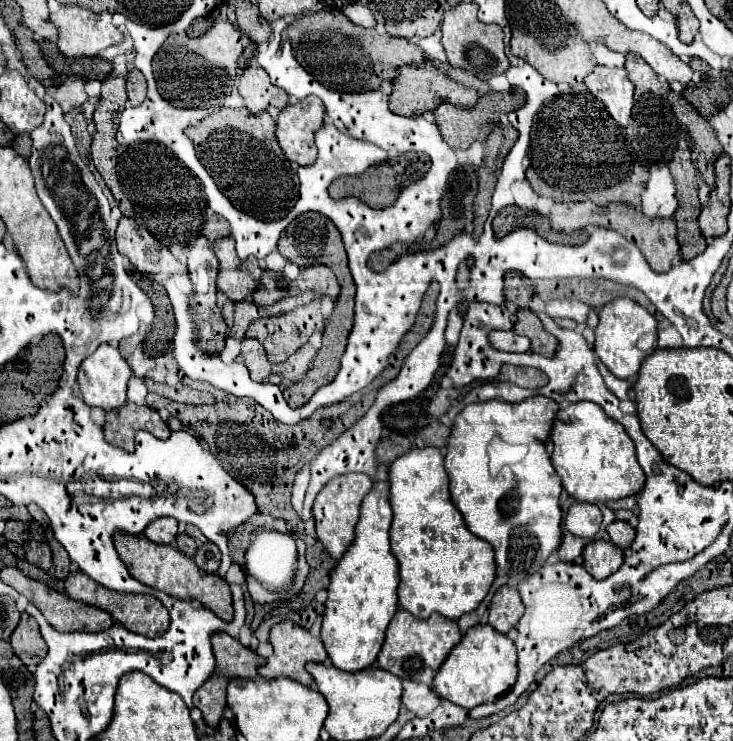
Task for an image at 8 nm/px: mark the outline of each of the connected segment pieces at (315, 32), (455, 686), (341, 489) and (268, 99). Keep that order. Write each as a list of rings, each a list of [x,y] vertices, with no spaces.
[[[306,13],[286,27],[286,35],[292,43],[294,57],[298,63],[324,87],[356,93],[374,91],[382,81],[394,81],[402,65],[420,65],[428,57],[414,43],[376,33],[376,29],[364,29],[354,25],[342,13]]]
[[[476,625],[476,627],[468,629],[468,633],[460,641],[460,647],[454,647],[452,653],[448,655],[448,659],[444,661],[444,665],[440,667],[440,671],[438,671],[436,679],[434,679],[434,691],[442,699],[446,699],[446,701],[450,701],[450,703],[454,703],[458,707],[474,709],[474,707],[478,707],[482,703],[490,703],[496,697],[504,695],[512,687],[512,683],[516,683],[516,647],[514,647],[512,639],[498,633],[490,625]]]
[[[346,473],[340,477],[334,477],[316,497],[314,501],[314,519],[316,519],[316,533],[318,533],[318,541],[324,545],[324,549],[330,553],[332,559],[340,559],[346,549],[350,547],[350,543],[354,541],[354,527],[358,523],[360,517],[360,505],[364,495],[370,491],[372,487],[372,479],[364,473]]]
[[[260,67],[244,69],[238,83],[238,91],[246,101],[246,109],[254,115],[266,111],[268,107],[284,109],[288,105],[288,93],[272,85],[268,73]]]

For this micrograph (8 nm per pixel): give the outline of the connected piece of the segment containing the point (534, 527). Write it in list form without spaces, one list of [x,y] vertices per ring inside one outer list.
[[[536,395],[536,397],[530,397],[522,403],[486,401],[486,403],[468,405],[464,411],[460,411],[456,421],[454,421],[450,439],[448,439],[448,451],[444,457],[444,467],[446,467],[446,473],[450,477],[452,501],[460,509],[468,529],[476,537],[488,541],[494,547],[496,565],[506,575],[520,576],[523,571],[524,577],[528,577],[528,575],[536,573],[546,563],[548,555],[560,547],[562,481],[550,463],[550,457],[544,449],[544,443],[538,441],[530,433],[534,423],[532,423],[532,419],[526,417],[524,407],[558,407],[558,403],[548,399],[548,397]]]

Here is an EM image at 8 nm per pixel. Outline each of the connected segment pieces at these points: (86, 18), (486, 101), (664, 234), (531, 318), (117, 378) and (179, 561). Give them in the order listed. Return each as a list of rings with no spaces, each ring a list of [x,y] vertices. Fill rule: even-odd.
[[[64,9],[50,15],[50,23],[58,27],[58,49],[64,57],[96,57],[102,49],[122,41],[122,33],[112,25],[112,13],[92,13],[90,9]]]
[[[506,91],[506,93],[492,93],[487,94],[481,98],[481,102],[473,109],[456,107],[450,103],[442,103],[436,111],[436,123],[440,127],[442,139],[452,147],[452,149],[467,149],[476,139],[485,140],[492,131],[494,124],[499,121],[500,113],[508,113],[508,111],[516,111],[526,103],[526,95],[524,91]]]
[[[612,203],[612,205],[606,205],[604,211],[602,211],[602,227],[610,227],[610,229],[618,231],[630,243],[634,243],[644,253],[648,265],[656,273],[670,271],[674,259],[678,257],[680,245],[676,241],[676,223],[672,219],[650,219],[650,217],[634,211],[632,207],[626,207],[626,205],[620,205],[620,203]]]
[[[520,309],[516,313],[518,321],[516,323],[528,323],[528,331],[516,331],[518,335],[526,335],[532,341],[532,353],[540,353],[544,357],[554,357],[556,347],[558,347],[558,339],[554,335],[550,335],[542,321],[530,311],[530,309]]]
[[[100,345],[80,365],[78,383],[84,403],[106,411],[122,407],[126,403],[126,385],[130,377],[132,369],[120,351],[112,345]]]
[[[118,533],[114,537],[114,543],[116,543],[116,551],[118,551],[120,559],[124,561],[124,565],[128,567],[130,575],[134,579],[138,579],[140,583],[146,583],[148,587],[164,591],[164,593],[168,593],[176,599],[196,599],[206,609],[210,609],[214,615],[218,615],[224,621],[234,619],[232,593],[230,593],[228,583],[222,577],[210,575],[210,573],[204,573],[204,571],[200,571],[200,577],[198,577],[196,563],[190,557],[182,555],[176,547],[150,543],[142,535],[126,535],[126,533]]]

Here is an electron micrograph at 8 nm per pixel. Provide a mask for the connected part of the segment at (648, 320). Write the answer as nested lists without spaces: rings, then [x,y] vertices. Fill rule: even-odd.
[[[620,297],[620,299],[614,299],[614,301],[606,303],[598,311],[598,315],[600,315],[600,323],[594,329],[594,333],[596,333],[596,343],[594,343],[596,357],[618,379],[630,379],[630,377],[634,377],[638,373],[642,361],[658,347],[656,343],[650,349],[640,349],[640,345],[638,345],[642,341],[642,337],[646,337],[646,335],[656,337],[658,323],[656,323],[654,315],[650,315],[644,307],[640,307],[636,301],[626,299],[626,297]]]

